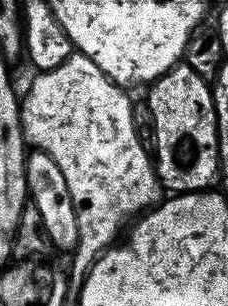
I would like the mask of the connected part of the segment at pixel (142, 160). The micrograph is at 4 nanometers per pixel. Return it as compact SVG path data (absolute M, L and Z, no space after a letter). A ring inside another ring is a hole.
M74 53L59 65L59 69L42 71L32 77L34 79L29 83L29 92L26 95L24 92L20 100L21 128L26 144L48 153L51 161L59 165L63 178L67 180L67 190L71 193L79 225L75 256L77 255L79 262L89 265L116 240L113 238L125 222L128 224L134 217L140 216L158 202L159 180L155 163L150 152L149 155L145 152L145 147L137 136L133 107L129 104L128 97L121 92L124 90L107 78L103 69L95 65L95 61L80 53Z

